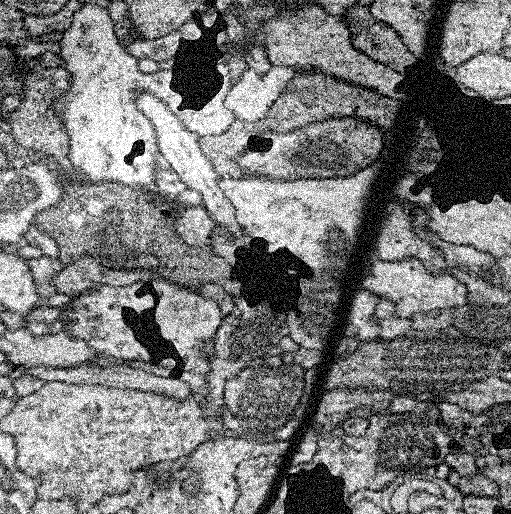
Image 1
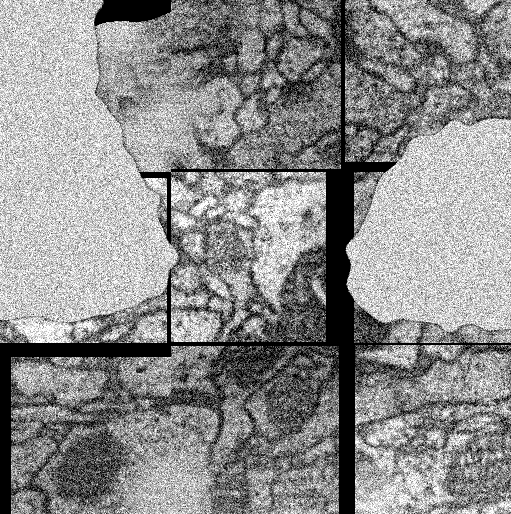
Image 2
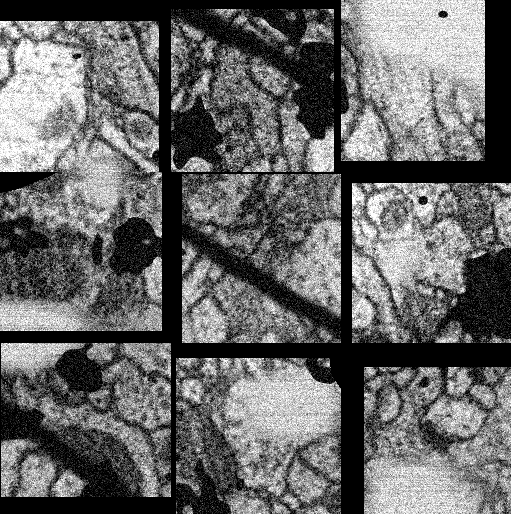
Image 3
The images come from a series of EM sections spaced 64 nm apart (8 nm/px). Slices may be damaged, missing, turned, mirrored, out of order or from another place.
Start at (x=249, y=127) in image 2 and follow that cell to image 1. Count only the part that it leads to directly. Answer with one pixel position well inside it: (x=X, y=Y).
(x=257, y=90)

